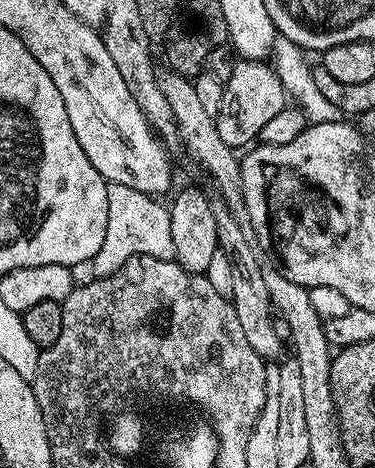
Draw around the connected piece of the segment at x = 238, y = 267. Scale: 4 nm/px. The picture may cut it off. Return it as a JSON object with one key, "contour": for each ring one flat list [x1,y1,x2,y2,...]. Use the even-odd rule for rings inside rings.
{"contour":[[221,199,212,200,212,215,216,215,218,248,221,253,228,255,228,263,232,263,232,295,229,298,230,304,236,309,237,318,240,319,241,329,245,332,249,346,256,351,258,356,270,363,277,362,283,356,281,353,284,339,276,335,276,323,274,322,276,314,270,303,268,286,264,283,263,262,258,262,258,257,254,254,255,246,243,222,230,214,230,209],[242,225,244,230,242,230]]}

